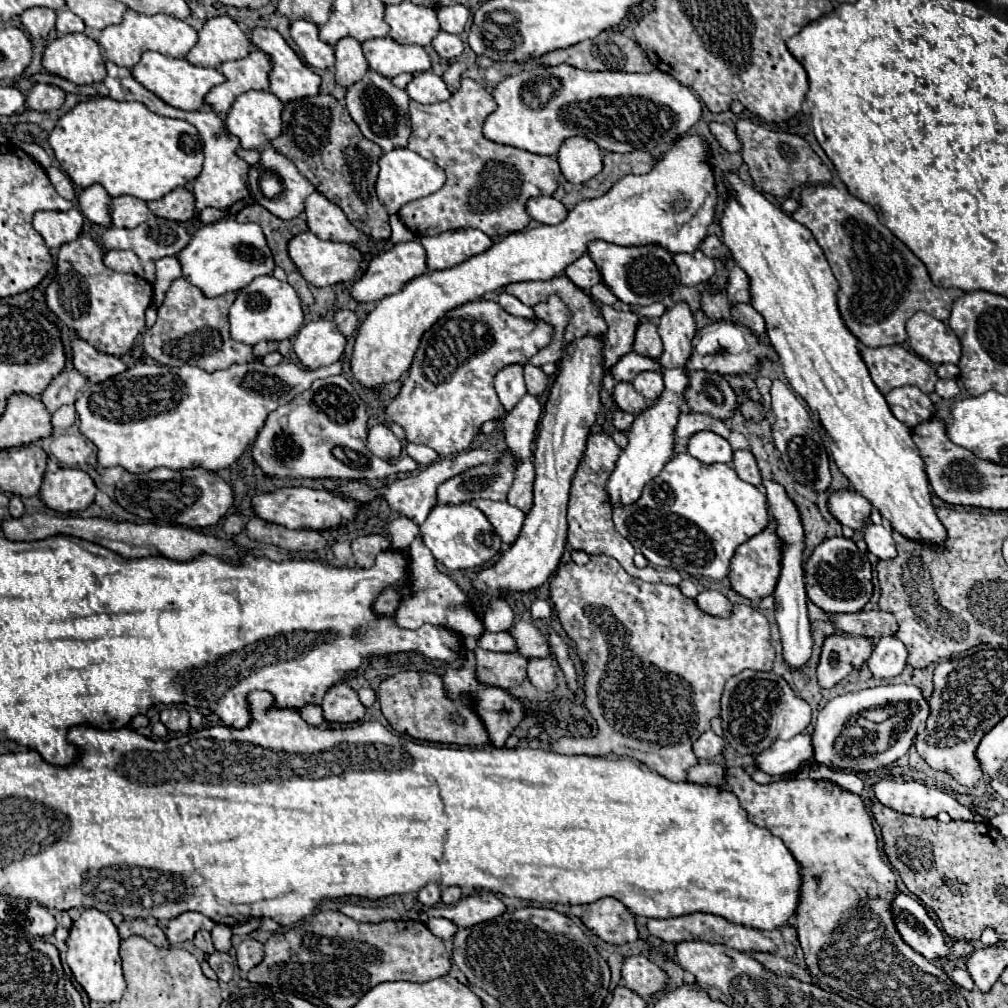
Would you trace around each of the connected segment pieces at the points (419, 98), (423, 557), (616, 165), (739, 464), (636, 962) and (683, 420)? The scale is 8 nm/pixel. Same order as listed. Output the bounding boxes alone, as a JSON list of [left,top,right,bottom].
[[405,70,451,104],[397,536,483,638],[581,150,655,198],[733,450,763,488],[621,954,667,998],[675,412,731,438]]

